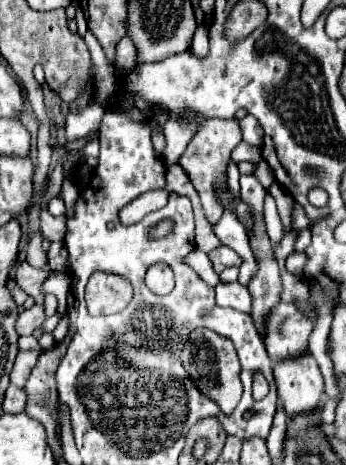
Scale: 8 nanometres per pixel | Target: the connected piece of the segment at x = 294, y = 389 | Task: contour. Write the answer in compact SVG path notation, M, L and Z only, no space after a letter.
M312 354L276 364L274 380L288 416L310 412L324 402L324 380Z

